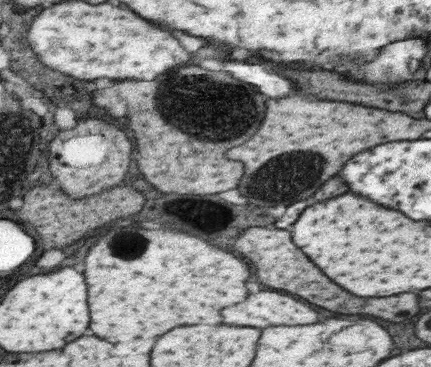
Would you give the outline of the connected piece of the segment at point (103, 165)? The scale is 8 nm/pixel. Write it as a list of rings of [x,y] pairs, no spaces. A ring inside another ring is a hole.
[[[113,124],[105,126],[77,126],[75,130],[69,132],[59,132],[57,138],[49,144],[49,164],[51,164],[51,174],[54,180],[60,184],[60,189],[72,198],[94,198],[101,192],[121,184],[129,170],[131,162],[131,150],[133,144],[127,138],[123,130],[117,130]]]

